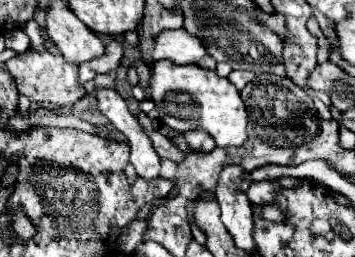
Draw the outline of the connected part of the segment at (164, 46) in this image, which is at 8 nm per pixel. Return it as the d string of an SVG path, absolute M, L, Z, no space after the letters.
M184 28L166 30L162 32L162 36L154 38L152 60L168 58L176 64L190 64L190 62L198 62L204 56L206 56L206 50L202 42L196 36L188 34Z

